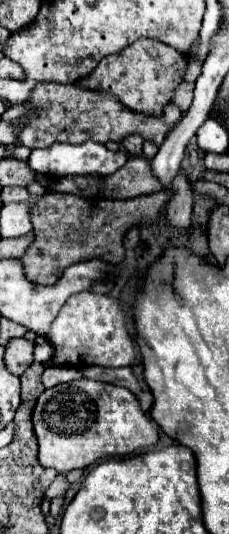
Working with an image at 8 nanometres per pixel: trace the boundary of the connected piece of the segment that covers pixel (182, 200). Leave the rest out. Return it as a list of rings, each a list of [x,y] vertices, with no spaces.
[[[185,169],[179,171],[179,177],[173,181],[175,197],[167,203],[165,217],[167,221],[177,229],[187,229],[191,225],[191,209],[193,209],[193,191],[189,185],[189,179],[185,175]]]

